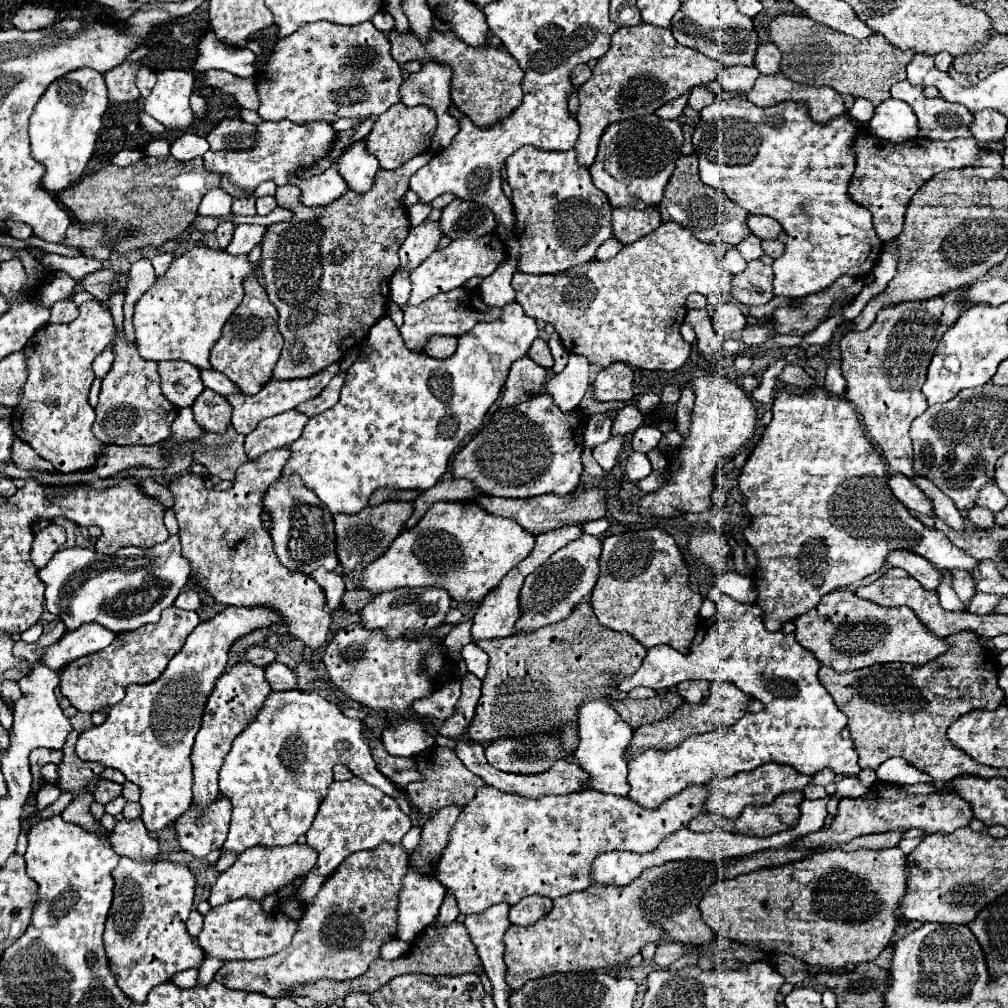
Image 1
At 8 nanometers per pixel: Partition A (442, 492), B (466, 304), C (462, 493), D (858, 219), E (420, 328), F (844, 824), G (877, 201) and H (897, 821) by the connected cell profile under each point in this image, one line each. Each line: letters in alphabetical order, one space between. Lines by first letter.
A C
B E
D
F H
G

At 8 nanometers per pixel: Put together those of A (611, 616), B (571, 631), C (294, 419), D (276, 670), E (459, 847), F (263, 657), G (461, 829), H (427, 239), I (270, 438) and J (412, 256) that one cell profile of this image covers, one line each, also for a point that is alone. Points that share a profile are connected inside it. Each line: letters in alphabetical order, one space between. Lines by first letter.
A
B
C I
D
E G
F
H J

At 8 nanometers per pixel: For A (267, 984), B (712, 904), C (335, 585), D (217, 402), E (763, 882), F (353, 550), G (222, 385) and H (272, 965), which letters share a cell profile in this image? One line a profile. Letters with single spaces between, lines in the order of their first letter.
A H
B E
C
D
F
G

